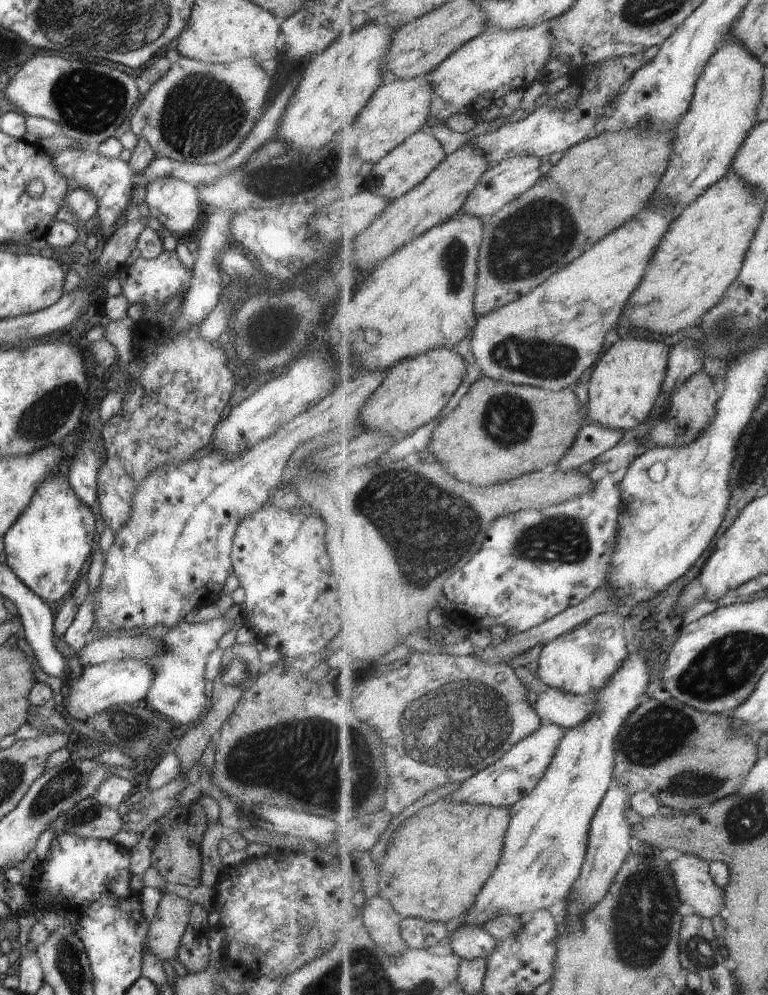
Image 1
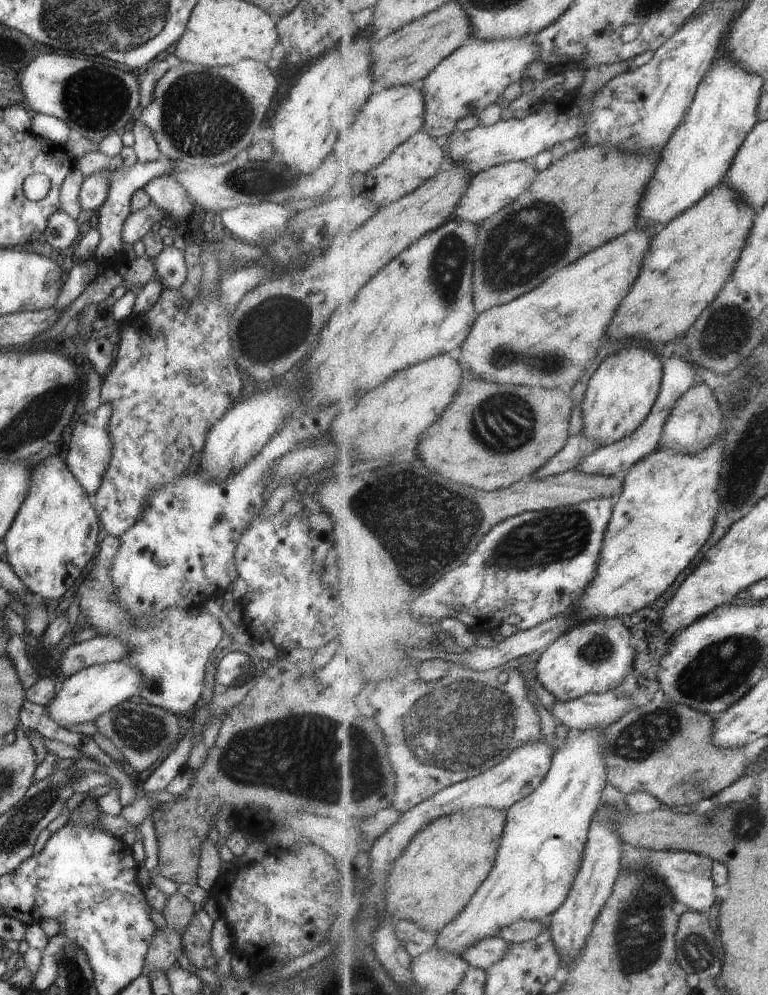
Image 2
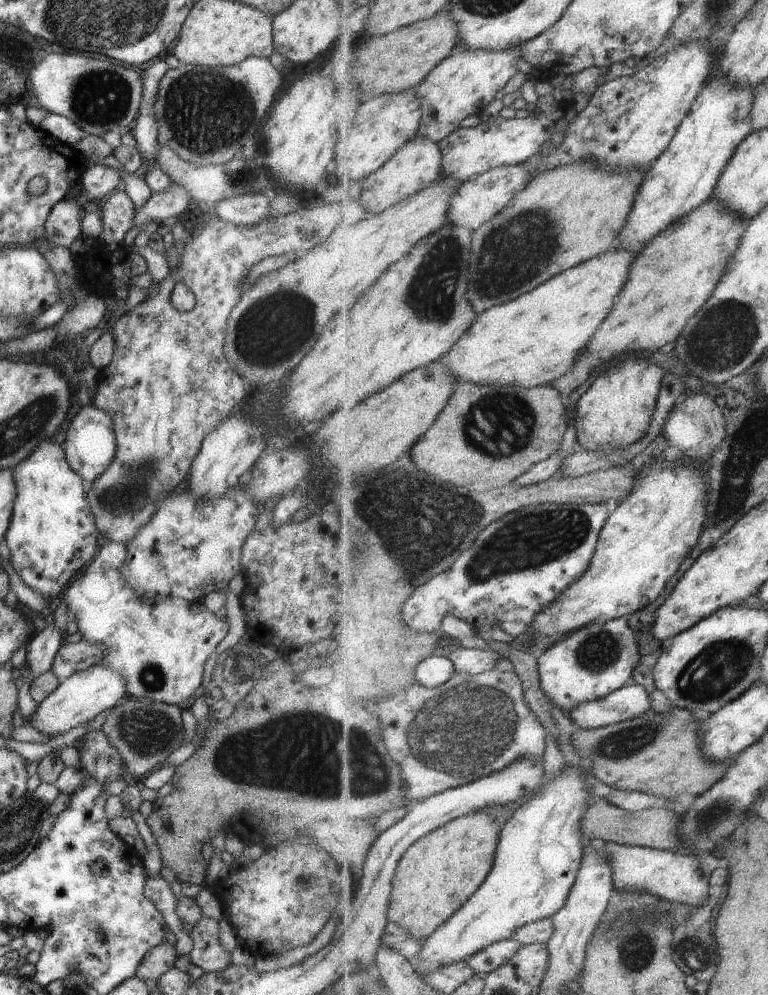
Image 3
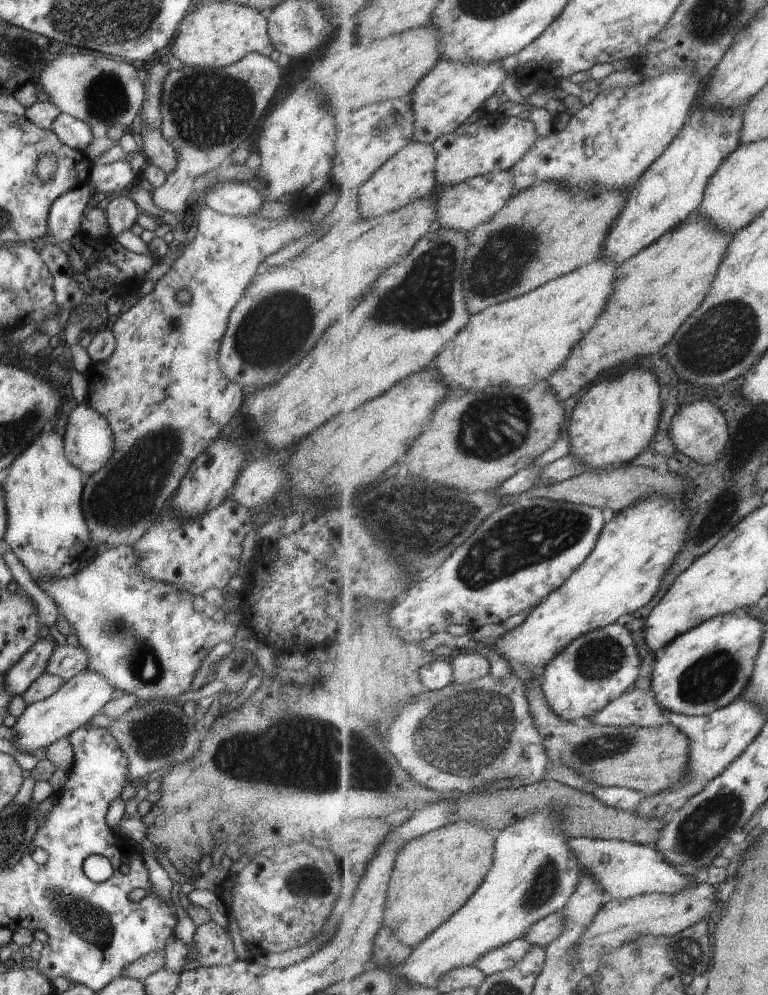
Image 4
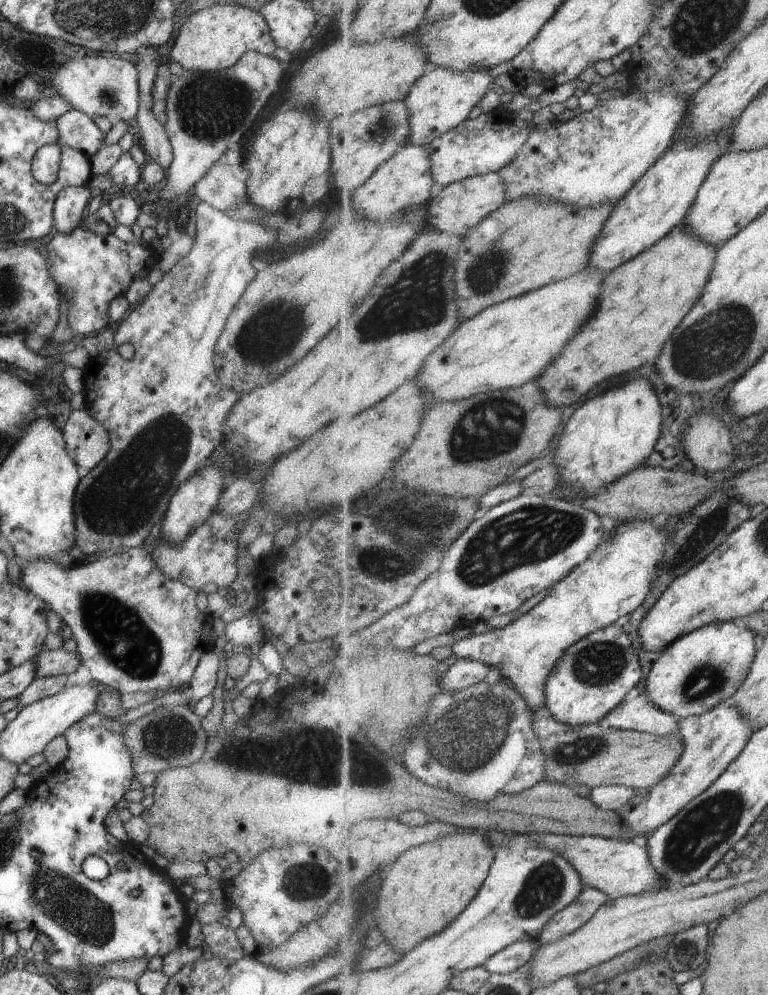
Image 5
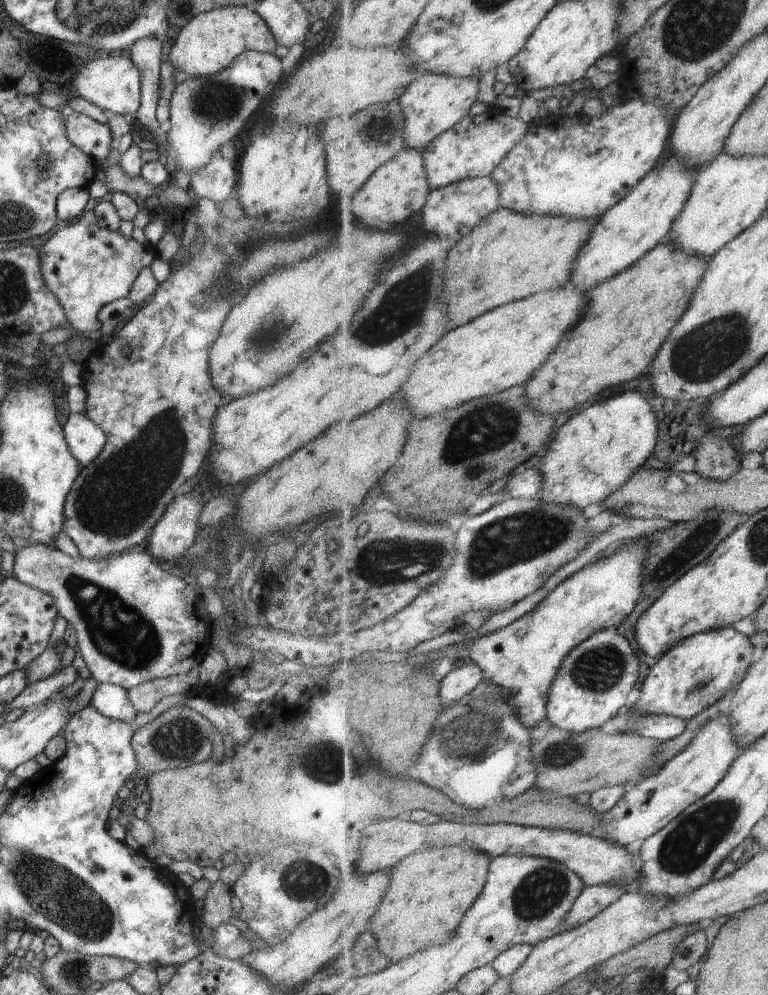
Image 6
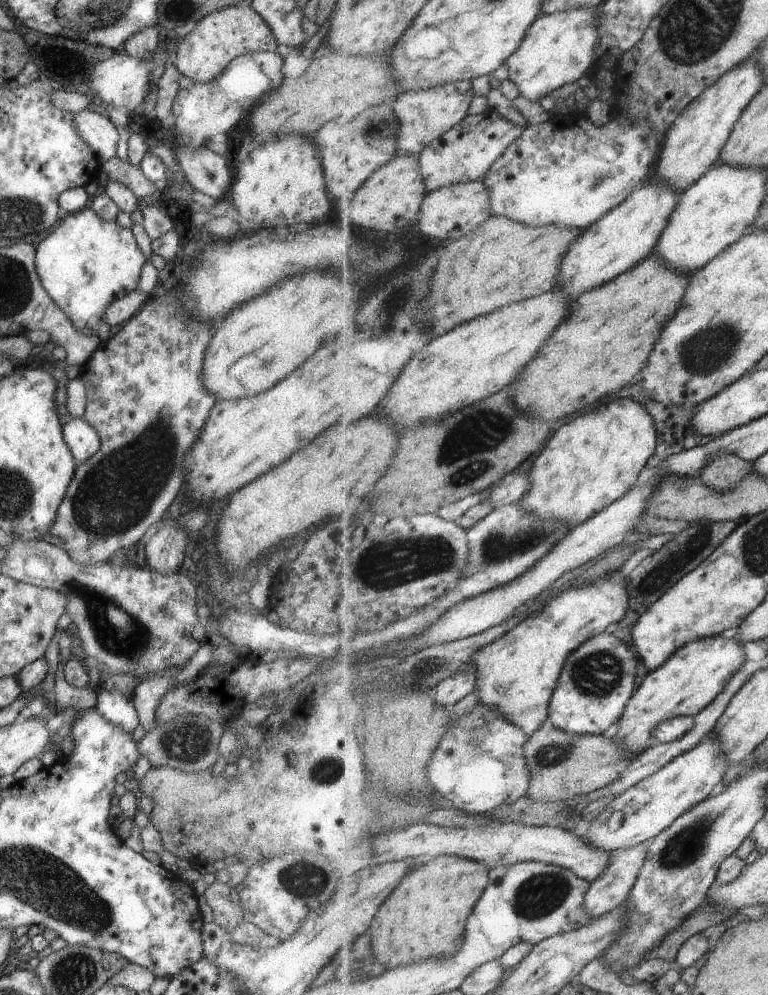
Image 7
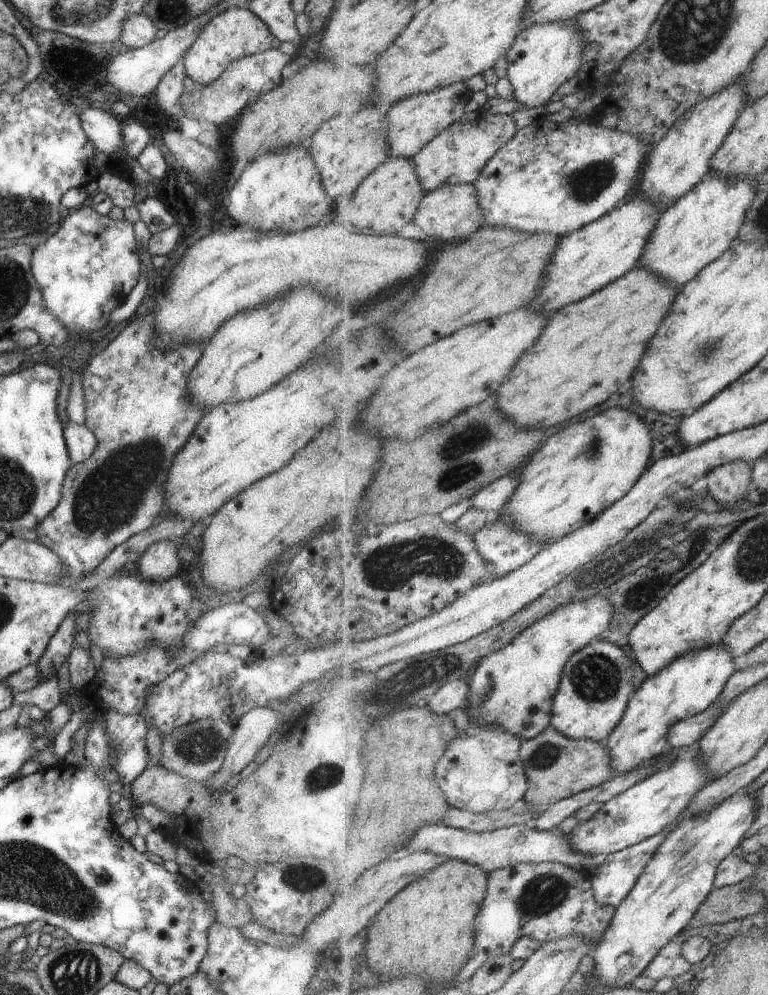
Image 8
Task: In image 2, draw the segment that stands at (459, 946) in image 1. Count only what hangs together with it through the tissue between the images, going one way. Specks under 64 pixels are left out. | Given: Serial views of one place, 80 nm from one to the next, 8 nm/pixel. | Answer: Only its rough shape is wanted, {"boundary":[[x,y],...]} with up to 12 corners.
{"boundary":[[493,937],[461,956],[487,972],[504,959],[510,943]]}

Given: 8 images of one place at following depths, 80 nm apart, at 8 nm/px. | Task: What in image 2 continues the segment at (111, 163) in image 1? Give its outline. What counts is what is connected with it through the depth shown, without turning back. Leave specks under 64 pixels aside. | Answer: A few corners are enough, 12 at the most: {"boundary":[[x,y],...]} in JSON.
{"boundary":[[164,156],[105,171],[97,262],[122,252],[133,192],[174,169]]}

